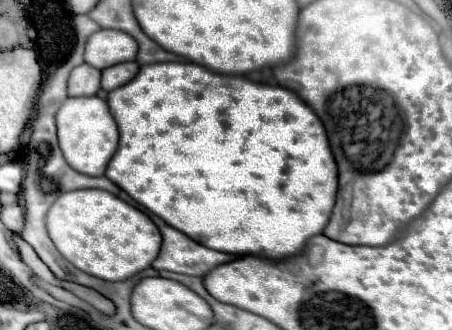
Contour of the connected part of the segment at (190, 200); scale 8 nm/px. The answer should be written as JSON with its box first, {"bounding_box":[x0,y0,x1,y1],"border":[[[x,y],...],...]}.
{"bounding_box":[105,63,337,259],"border":[[[153,63],[141,67],[141,71],[129,83],[125,83],[125,87],[117,87],[117,91],[111,91],[107,95],[107,103],[113,119],[119,125],[121,137],[117,151],[109,161],[109,171],[105,171],[105,175],[115,185],[119,185],[127,195],[131,195],[139,205],[161,217],[171,227],[189,235],[197,243],[207,245],[209,249],[227,251],[235,255],[263,255],[269,259],[283,259],[301,253],[301,247],[309,237],[323,233],[331,209],[335,205],[337,165],[331,155],[329,141],[325,129],[321,127],[321,121],[305,101],[293,95],[293,91],[283,89],[279,85],[253,83],[247,77],[241,79],[241,75],[213,73],[205,67],[199,67],[197,63]]]}

